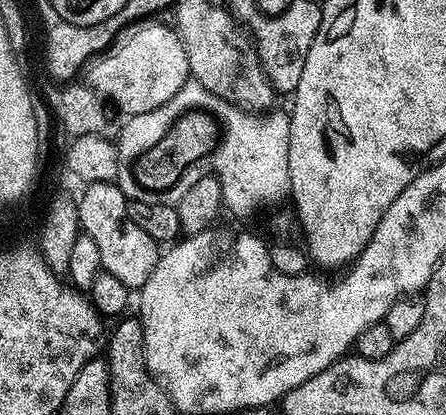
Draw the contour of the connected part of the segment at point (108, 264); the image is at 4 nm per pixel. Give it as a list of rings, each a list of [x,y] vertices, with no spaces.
[[[94,181],[83,186],[84,194],[78,197],[77,215],[83,236],[89,237],[98,247],[103,272],[116,276],[133,291],[139,291],[150,279],[154,267],[160,261],[161,246],[128,214],[129,200],[119,184],[110,181]]]

